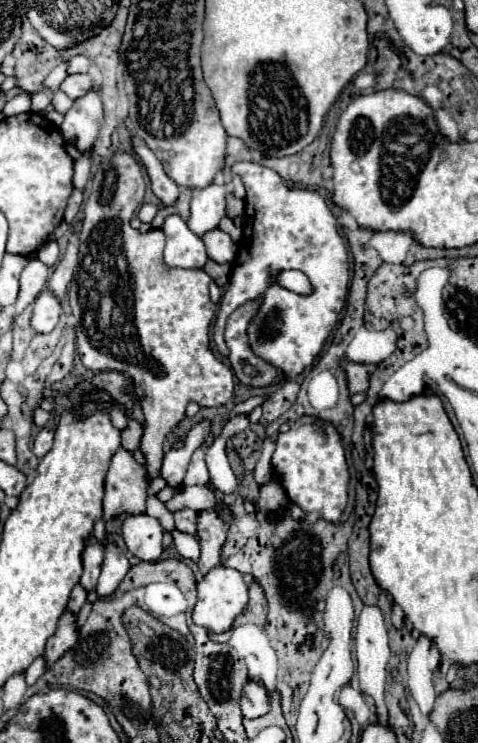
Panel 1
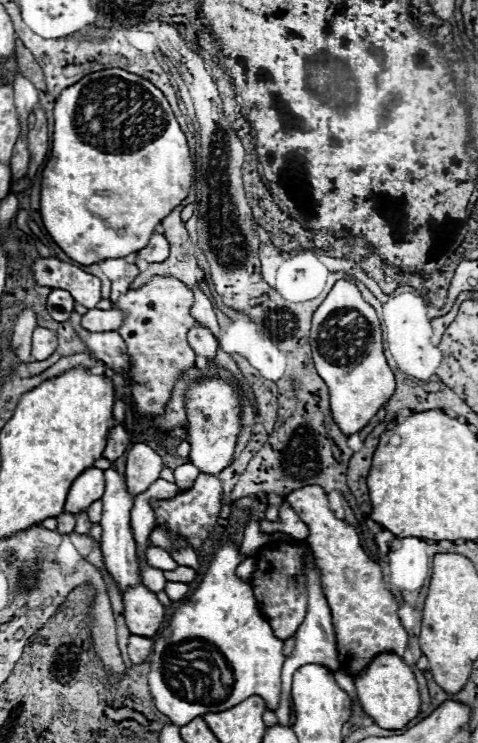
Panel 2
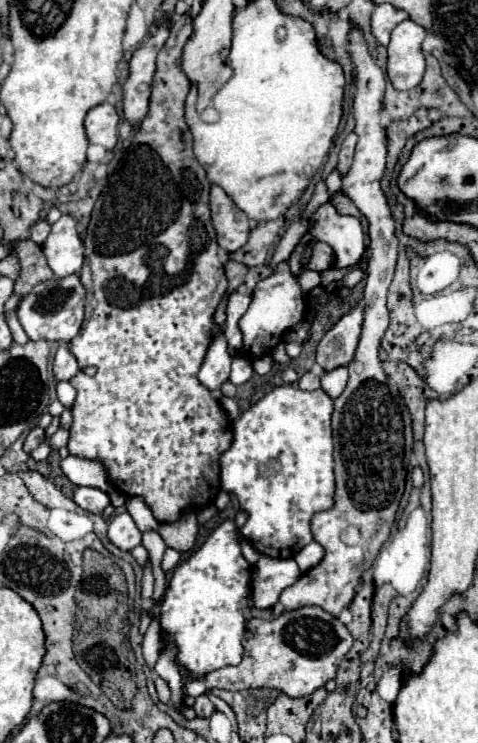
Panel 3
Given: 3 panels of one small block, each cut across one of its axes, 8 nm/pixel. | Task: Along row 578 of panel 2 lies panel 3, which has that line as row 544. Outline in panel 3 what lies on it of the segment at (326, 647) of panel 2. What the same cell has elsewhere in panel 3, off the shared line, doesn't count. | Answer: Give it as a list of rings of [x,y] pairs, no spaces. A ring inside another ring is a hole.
[[[310,542],[306,548],[302,548],[302,550],[294,556],[294,560],[298,562],[300,572],[306,572],[306,570],[314,568],[322,558],[324,558],[324,548],[322,548],[318,542]]]

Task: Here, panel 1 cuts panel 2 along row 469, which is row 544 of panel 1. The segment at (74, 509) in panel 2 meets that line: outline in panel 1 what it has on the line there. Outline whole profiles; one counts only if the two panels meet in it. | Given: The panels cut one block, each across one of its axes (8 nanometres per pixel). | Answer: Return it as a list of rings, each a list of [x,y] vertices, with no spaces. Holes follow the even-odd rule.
[[[90,538],[90,542],[84,548],[84,554],[82,554],[84,574],[80,578],[80,584],[82,584],[82,588],[86,592],[96,588],[96,582],[98,582],[98,576],[100,576],[100,568],[102,568],[102,556],[104,556],[102,546],[98,544],[96,538]]]

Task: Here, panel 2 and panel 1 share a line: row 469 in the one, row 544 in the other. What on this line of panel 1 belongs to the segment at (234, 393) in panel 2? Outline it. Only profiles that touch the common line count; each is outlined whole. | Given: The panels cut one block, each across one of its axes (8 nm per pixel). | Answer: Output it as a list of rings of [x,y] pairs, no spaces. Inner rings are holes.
[[[216,498],[214,510],[198,510],[196,514],[196,532],[194,538],[200,544],[200,560],[198,568],[202,574],[206,574],[210,568],[220,564],[222,558],[222,546],[228,536],[230,524],[222,518],[222,512],[226,512],[228,506],[222,502],[222,498]]]

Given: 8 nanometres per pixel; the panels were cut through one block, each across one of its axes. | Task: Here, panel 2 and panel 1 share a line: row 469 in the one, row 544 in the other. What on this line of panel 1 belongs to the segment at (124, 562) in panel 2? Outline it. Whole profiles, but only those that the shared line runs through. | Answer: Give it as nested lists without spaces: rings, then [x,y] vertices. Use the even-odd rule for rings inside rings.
[[[108,544],[106,554],[104,554],[104,564],[102,564],[102,574],[100,574],[100,580],[96,586],[96,594],[100,598],[112,596],[118,590],[118,586],[124,580],[128,570],[130,570],[130,564],[128,564],[124,552],[118,546]]]

